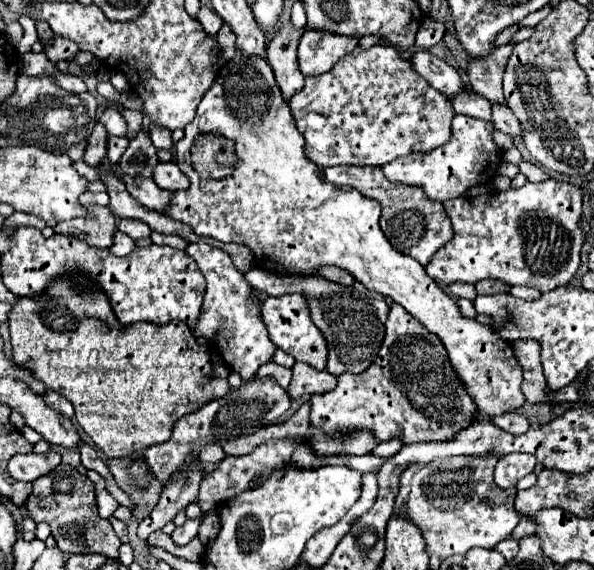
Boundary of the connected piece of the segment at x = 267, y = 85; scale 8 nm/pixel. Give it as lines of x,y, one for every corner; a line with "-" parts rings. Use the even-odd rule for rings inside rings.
235,54
225,68
219,70
215,84
205,92
197,106
197,116
185,126
185,136
175,144
175,156
181,172
189,178
189,188
173,192
167,216
189,224
199,236
209,236
221,242
237,242
247,246
255,256
257,268
267,268
283,274
317,274
323,266
337,266
355,276
363,286
383,294
401,304
411,316
423,322
445,344
457,376
467,386
469,396
479,408
479,416
497,416
517,410
525,404
521,394
521,366
509,342
505,342
493,328
469,320
459,312
457,302
447,296
425,272
425,268
411,256
397,252
379,228
381,208
377,200
363,196
347,186
333,186
323,182
323,170
315,166
305,154
303,134
295,126
289,104
283,100
267,60
259,56
-
209,160
235,160
233,174
213,178

